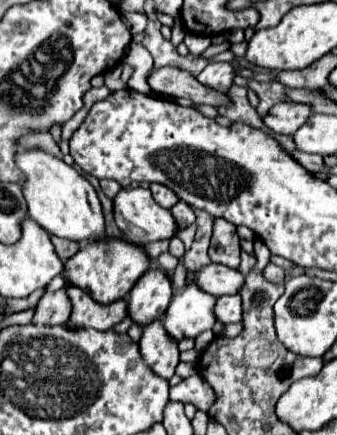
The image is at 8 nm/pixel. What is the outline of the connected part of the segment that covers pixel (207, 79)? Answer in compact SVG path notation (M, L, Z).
M208 63L208 67L196 77L204 87L216 89L220 93L228 93L234 83L234 69L230 63Z

